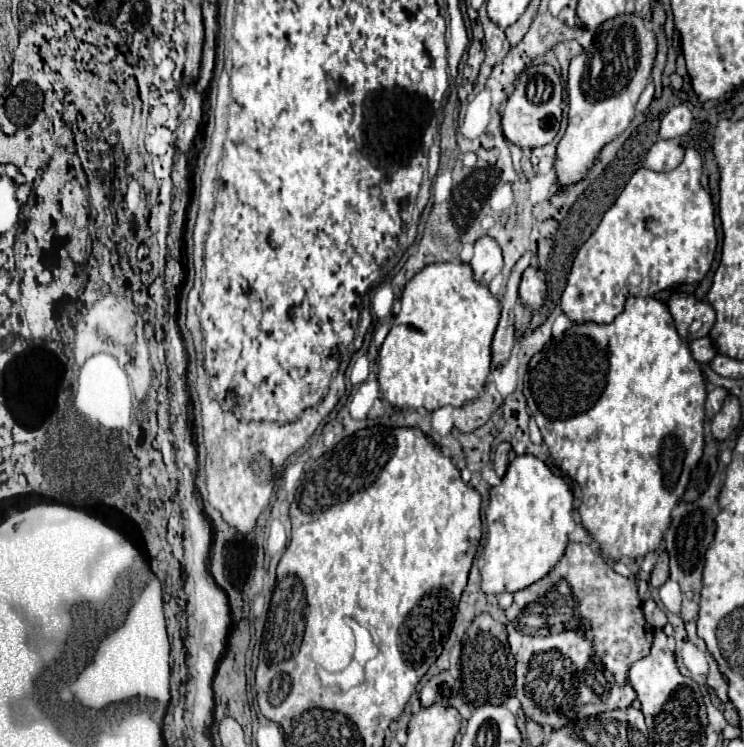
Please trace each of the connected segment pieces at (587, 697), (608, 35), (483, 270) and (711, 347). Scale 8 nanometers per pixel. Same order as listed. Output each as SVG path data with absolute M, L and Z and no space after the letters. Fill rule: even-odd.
M568 542L564 556L558 560L558 564L542 580L538 580L532 586L528 586L528 588L514 594L514 602L506 610L506 616L508 616L508 622L506 622L506 626L508 626L508 644L510 644L510 652L516 660L516 684L514 684L516 686L516 698L522 702L522 710L524 710L526 718L532 718L540 726L562 728L564 724L568 724L572 720L582 720L586 716L610 712L610 710L616 710L616 708L628 708L636 700L636 692L632 692L632 686L628 682L628 668L634 662L648 656L650 646L652 646L652 628L644 620L642 602L638 598L638 590L636 590L634 580L616 574L614 568L600 554L596 554L588 544Z
M630 14L630 16L618 16L608 22L604 22L596 34L592 46L582 52L580 56L570 60L570 70L568 70L568 128L562 140L556 146L556 160L554 160L554 170L556 170L556 180L560 188L566 188L574 182L580 182L588 176L588 172L598 164L600 150L616 140L632 122L634 110L638 96L646 88L650 80L650 70L654 64L656 56L656 38L654 32L648 30L642 22L642 18Z
M484 236L474 244L474 256L470 260L470 268L474 272L474 280L480 284L490 284L490 280L502 270L502 250L500 246Z
M698 338L698 340L692 340L688 344L690 352L692 352L692 358L698 362L698 364L704 364L704 362L712 362L712 358L716 356L716 344L712 344L712 340L708 338Z

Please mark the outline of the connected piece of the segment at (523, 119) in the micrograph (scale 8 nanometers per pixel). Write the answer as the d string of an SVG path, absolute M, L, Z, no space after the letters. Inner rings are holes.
M536 64L526 68L516 84L514 94L508 98L506 108L502 112L502 132L504 136L516 144L526 148L536 148L552 142L558 134L562 120L562 84L558 74L548 64Z

